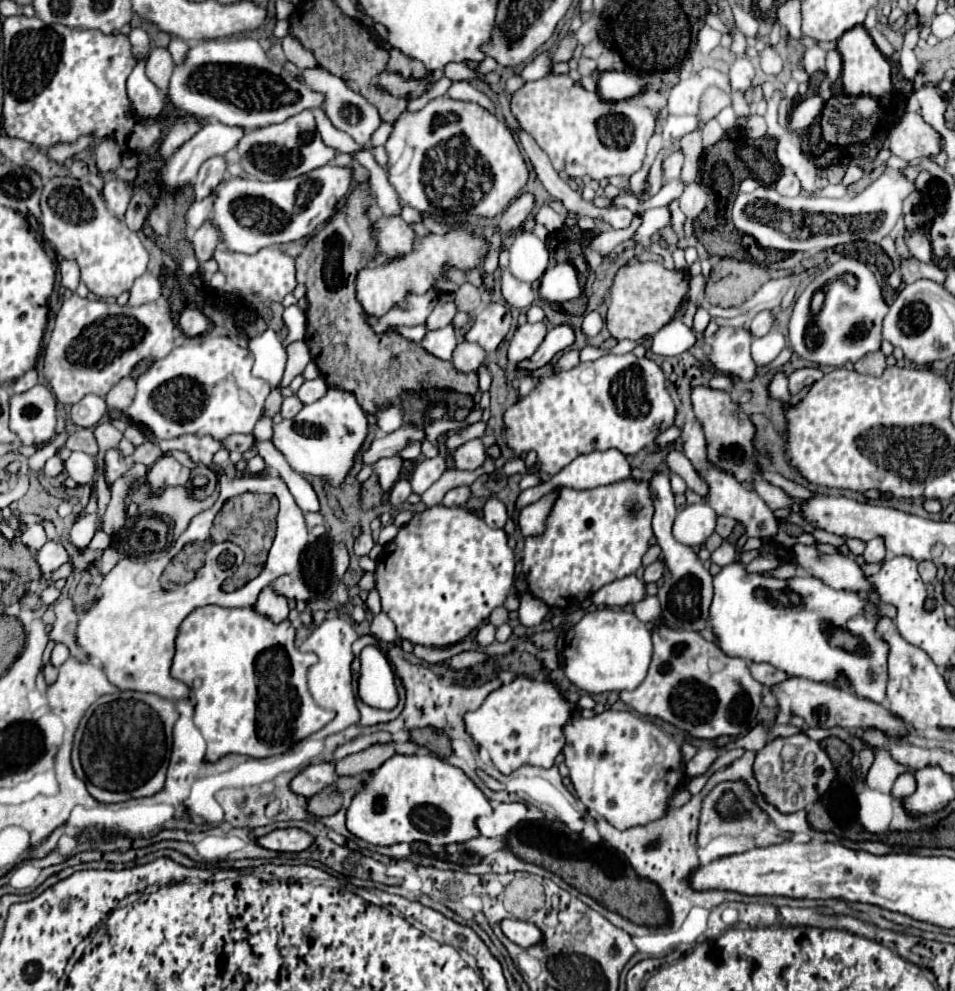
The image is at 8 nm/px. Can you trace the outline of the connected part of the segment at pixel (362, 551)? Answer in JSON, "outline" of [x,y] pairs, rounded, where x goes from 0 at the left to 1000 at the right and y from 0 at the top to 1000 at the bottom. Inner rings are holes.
{"outline":[[[380,538],[378,542],[374,542],[374,546],[372,546],[372,560],[374,562],[380,562],[380,560],[386,560],[388,558],[388,554],[391,554],[391,544],[388,544],[388,540],[386,538]]]}

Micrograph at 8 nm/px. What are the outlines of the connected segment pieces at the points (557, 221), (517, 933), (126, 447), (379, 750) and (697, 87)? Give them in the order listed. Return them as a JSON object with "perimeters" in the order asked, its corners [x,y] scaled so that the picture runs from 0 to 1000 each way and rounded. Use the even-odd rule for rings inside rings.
{"perimeters":[[[[566,209],[562,213],[562,217],[560,217],[560,223],[566,225],[566,227],[571,227],[575,233],[581,233],[581,231],[585,231],[590,227],[587,219],[577,209]]],[[[527,927],[525,929],[525,937],[527,937],[529,946],[533,950],[541,952],[543,956],[554,956],[554,954],[560,954],[562,950],[566,950],[566,939],[554,929]]],[[[129,443],[120,453],[114,453],[110,457],[110,483],[114,489],[118,489],[125,481],[129,481],[137,469],[131,467],[133,461],[137,461],[141,457],[141,449],[133,443]]],[[[430,748],[424,750],[395,750],[388,752],[376,760],[363,762],[359,766],[355,766],[351,770],[351,778],[353,782],[378,782],[378,780],[388,780],[391,776],[395,776],[395,772],[403,770],[407,764],[416,762],[416,760],[424,760],[424,762],[432,762],[437,758],[437,752]]],[[[734,70],[732,74],[711,82],[703,94],[701,94],[701,104],[698,104],[698,112],[701,116],[730,116],[732,110],[732,100],[736,96],[736,92],[745,86],[753,86],[757,84],[757,90],[761,90],[761,78],[751,72],[751,70]]]]}

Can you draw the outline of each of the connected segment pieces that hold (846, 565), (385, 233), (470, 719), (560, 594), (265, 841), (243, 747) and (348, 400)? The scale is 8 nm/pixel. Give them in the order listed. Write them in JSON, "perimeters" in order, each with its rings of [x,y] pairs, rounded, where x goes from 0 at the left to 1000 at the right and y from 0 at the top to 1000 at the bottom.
{"perimeters":[[[[832,550],[830,556],[835,566],[847,580],[864,586],[872,594],[887,594],[887,596],[897,596],[914,602],[914,598],[906,594],[906,580],[899,574],[899,570],[893,566],[893,562],[864,560],[843,550]]],[[[399,219],[395,223],[395,241],[397,241],[397,253],[407,259],[424,259],[432,253],[432,247],[437,243],[437,235],[432,229],[428,229],[420,219],[403,221]]],[[[546,681],[514,697],[499,717],[485,721],[485,730],[497,752],[512,760],[516,772],[527,782],[535,782],[546,772],[569,776],[581,772],[581,764],[592,752],[590,736],[596,730],[598,719],[600,711],[590,703],[583,689],[577,685],[554,685]]],[[[657,481],[617,495],[604,495],[596,491],[581,493],[581,508],[573,520],[571,536],[560,542],[550,542],[548,582],[552,586],[552,596],[575,613],[594,615],[610,608],[610,604],[619,602],[625,594],[640,588],[642,584],[663,580],[671,572],[673,560],[677,558],[680,546],[684,544],[684,518],[686,512],[682,487],[675,483],[665,485],[663,481]]],[[[288,837],[269,847],[269,853],[284,857],[284,859],[317,859],[328,851],[328,845],[315,837]]],[[[217,610],[204,615],[192,627],[190,639],[185,641],[179,679],[183,685],[198,691],[206,703],[202,728],[217,748],[217,768],[227,768],[238,760],[252,760],[271,766],[292,762],[311,748],[340,734],[351,719],[334,713],[321,697],[321,673],[330,665],[328,659],[315,659],[309,653],[309,635],[305,627],[288,631],[280,623],[273,623],[265,613],[234,615]]],[[[345,393],[334,405],[319,409],[307,423],[286,427],[286,449],[298,459],[311,477],[340,481],[347,489],[359,487],[370,469],[370,461],[384,439],[384,421],[372,399],[357,393]]]]}

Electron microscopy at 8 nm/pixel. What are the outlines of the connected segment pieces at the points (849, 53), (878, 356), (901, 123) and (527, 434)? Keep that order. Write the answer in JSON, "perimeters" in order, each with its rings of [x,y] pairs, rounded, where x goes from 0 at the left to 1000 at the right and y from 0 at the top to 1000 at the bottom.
{"perimeters":[[[[897,25],[893,29],[889,29],[879,41],[876,41],[876,49],[883,58],[883,70],[881,70],[881,82],[885,88],[885,94],[891,98],[899,98],[899,96],[910,96],[910,98],[918,98],[923,108],[929,108],[933,104],[935,98],[935,86],[933,86],[933,64],[931,60],[918,49],[918,45],[914,43],[914,39],[910,37],[908,29]]],[[[923,354],[910,356],[895,366],[895,374],[906,376],[906,378],[916,378],[916,380],[920,380],[927,374],[927,370],[929,370],[927,368],[927,358]]],[[[946,112],[927,138],[927,148],[950,162],[977,158],[983,152],[983,134],[966,122],[964,114]]],[[[636,356],[623,364],[606,366],[594,374],[569,376],[562,382],[560,393],[552,401],[543,401],[541,407],[529,415],[529,447],[541,459],[560,455],[566,467],[566,475],[573,479],[583,479],[602,461],[619,455],[634,455],[644,451],[654,459],[665,459],[671,453],[684,449],[690,437],[698,435],[707,427],[707,407],[698,395],[696,384],[696,376],[684,362],[665,360],[663,356]]]]}

